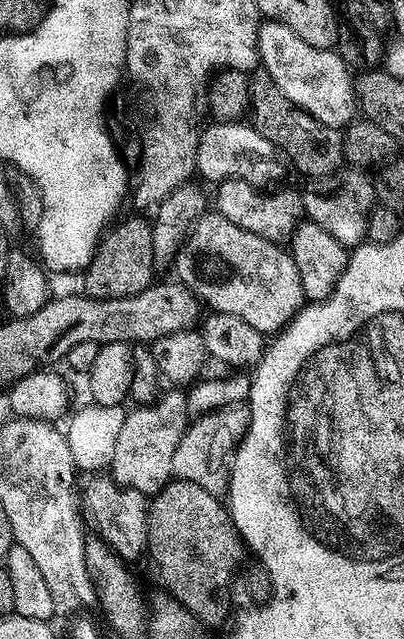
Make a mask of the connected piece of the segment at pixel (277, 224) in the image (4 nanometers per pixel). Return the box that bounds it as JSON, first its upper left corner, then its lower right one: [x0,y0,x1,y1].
[212,178,304,243]

